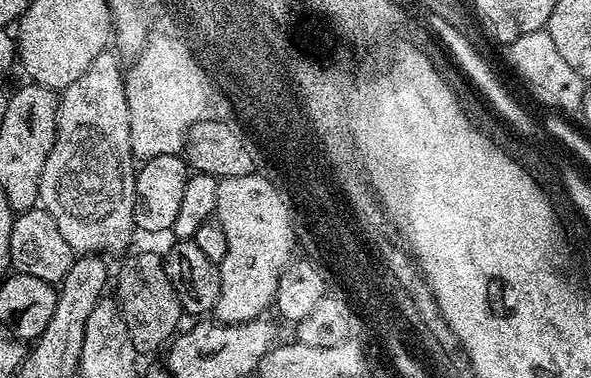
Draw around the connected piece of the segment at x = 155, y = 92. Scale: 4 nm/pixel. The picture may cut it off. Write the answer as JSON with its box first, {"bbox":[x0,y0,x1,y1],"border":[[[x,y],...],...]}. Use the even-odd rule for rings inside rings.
{"bbox":[125,35,211,161],"border":[[[162,35],[154,38],[145,57],[138,62],[138,68],[132,67],[125,74],[126,95],[130,98],[130,142],[135,158],[147,161],[156,155],[181,154],[186,148],[186,136],[190,128],[207,116],[206,111],[211,108],[211,103],[205,99],[202,74],[191,61],[192,57],[192,52],[186,52],[177,39],[169,40]]]}

